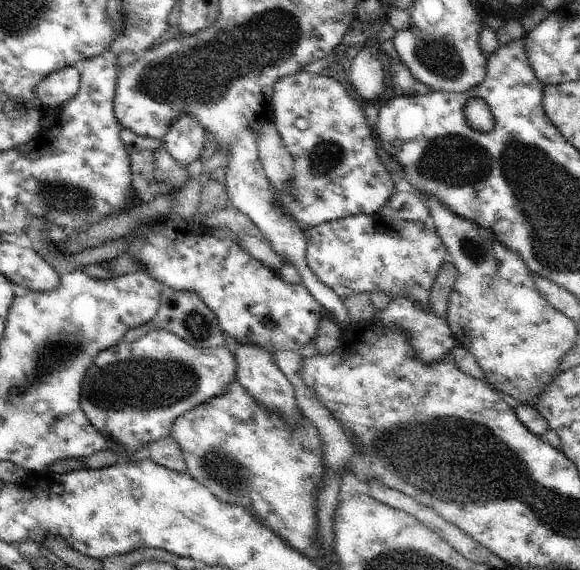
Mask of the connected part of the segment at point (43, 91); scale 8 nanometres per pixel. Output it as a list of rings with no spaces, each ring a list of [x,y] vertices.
[[[69,66],[64,70],[59,70],[50,74],[46,80],[42,80],[34,94],[42,102],[43,106],[60,107],[68,104],[70,100],[76,98],[81,85],[80,66]]]

